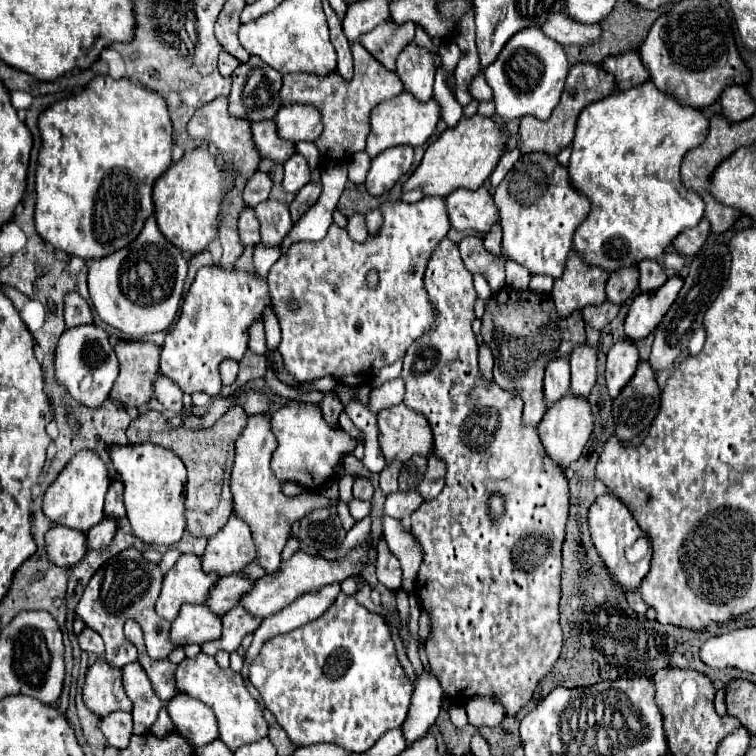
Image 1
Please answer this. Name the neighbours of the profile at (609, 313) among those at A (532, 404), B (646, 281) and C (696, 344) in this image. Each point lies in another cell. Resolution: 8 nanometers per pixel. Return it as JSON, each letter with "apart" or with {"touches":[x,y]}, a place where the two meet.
{"A":{"touches":[582,318]},"B":"apart","C":"apart"}

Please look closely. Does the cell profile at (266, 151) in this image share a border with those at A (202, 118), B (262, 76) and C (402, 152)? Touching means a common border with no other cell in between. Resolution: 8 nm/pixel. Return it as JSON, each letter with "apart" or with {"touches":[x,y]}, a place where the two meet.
{"A":{"touches":[252,141]},"B":{"touches":[261,120]},"C":"apart"}

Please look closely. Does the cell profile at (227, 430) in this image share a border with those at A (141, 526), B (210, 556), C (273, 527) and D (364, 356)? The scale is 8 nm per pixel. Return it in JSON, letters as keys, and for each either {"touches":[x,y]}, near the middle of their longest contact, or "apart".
{"A":{"touches":[183,465]},"B":{"touches":[221,528]},"C":{"touches":[233,464]},"D":"apart"}

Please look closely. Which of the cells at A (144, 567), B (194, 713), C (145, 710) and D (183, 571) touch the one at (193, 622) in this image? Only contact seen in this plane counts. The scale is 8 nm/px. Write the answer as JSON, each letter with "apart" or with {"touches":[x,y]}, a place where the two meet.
{"A":{"touches":[168,636]},"B":"apart","C":"apart","D":{"touches":[182,605]}}

